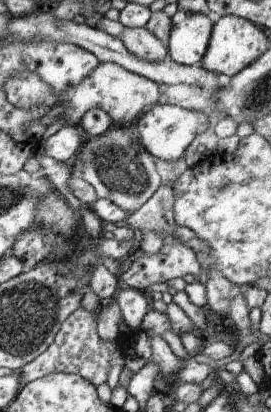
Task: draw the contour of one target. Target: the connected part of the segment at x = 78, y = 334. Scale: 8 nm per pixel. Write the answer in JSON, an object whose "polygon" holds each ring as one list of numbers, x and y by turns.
{"polygon":[[84,307,78,308,76,312,72,312,64,324,60,327,60,332,56,334,54,342,50,344,50,348,25,364,19,371,20,380,24,384,30,384,33,380,40,380,49,374,68,373,81,376,84,380,89,380,96,388,107,383,108,374,110,374,110,362,112,362,112,354,116,350,122,352,122,358,125,359,133,354,136,357,135,342,138,337,137,332,131,331,130,336,119,334,115,342,105,342,98,335,96,314,86,310]]}

